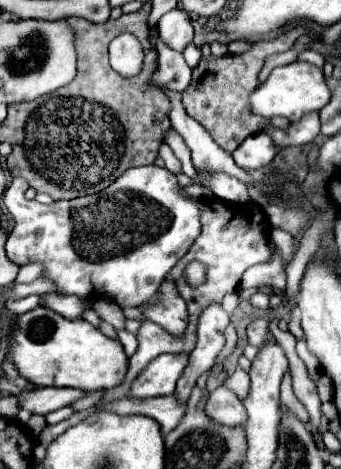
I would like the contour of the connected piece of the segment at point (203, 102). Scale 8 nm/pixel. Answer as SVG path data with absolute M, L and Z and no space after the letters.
M291 27L289 31L285 31L273 39L253 43L251 51L247 51L243 55L227 53L221 57L215 57L215 55L209 55L207 59L201 57L199 65L193 69L193 81L185 91L187 113L195 121L199 121L223 149L225 149L225 145L241 145L245 141L245 137L249 137L253 133L261 133L271 127L287 129L289 127L287 119L263 119L263 117L255 115L251 111L251 107L247 107L247 97L259 83L257 75L259 75L265 59L277 51L291 49L291 45L301 35L307 35L305 27Z

